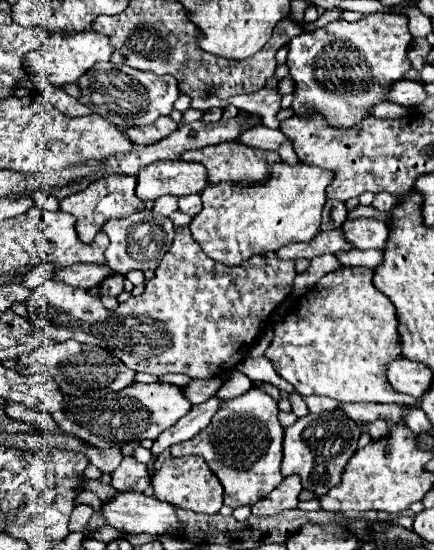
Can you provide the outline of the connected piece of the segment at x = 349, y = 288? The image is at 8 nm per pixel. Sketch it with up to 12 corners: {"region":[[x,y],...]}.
{"region":[[371,268],[325,274],[265,350],[301,396],[415,404]]}

